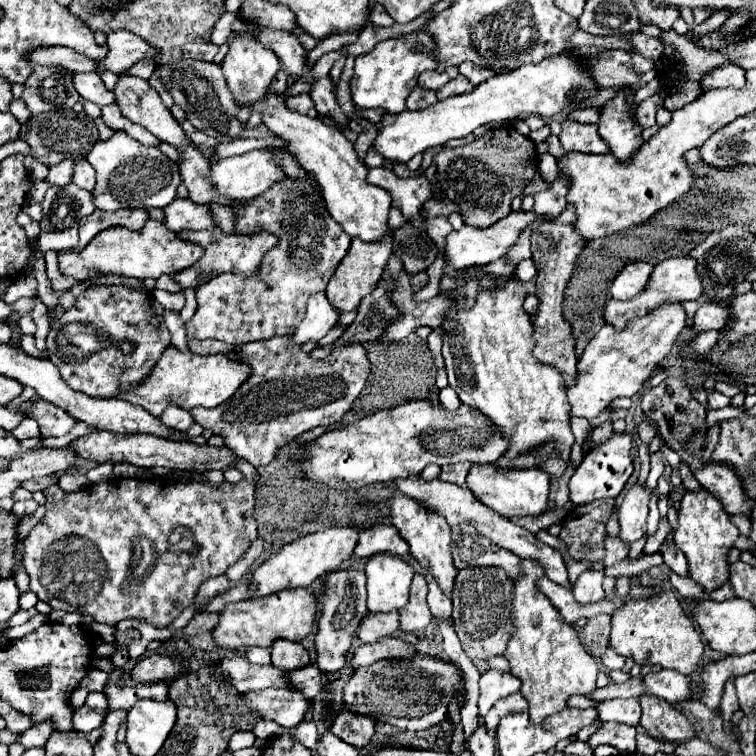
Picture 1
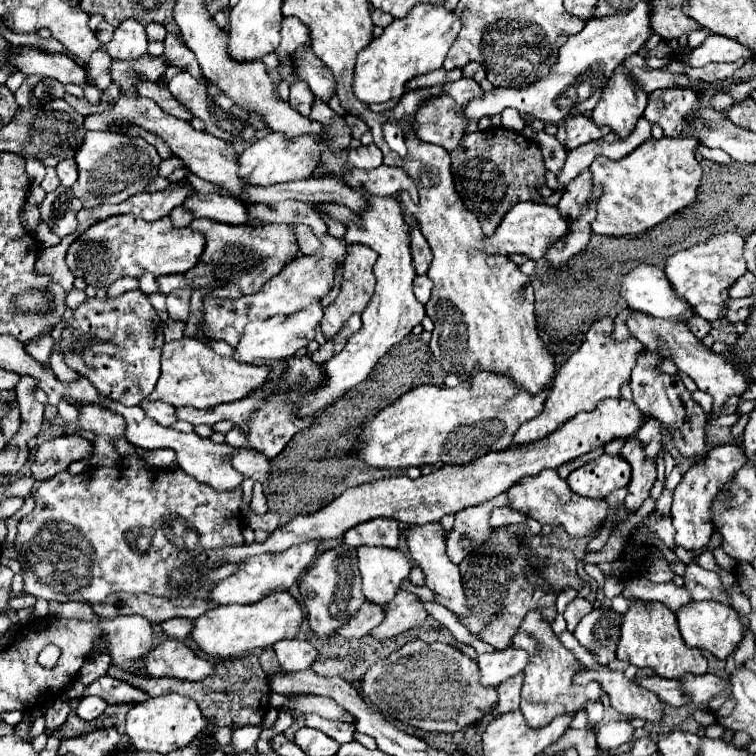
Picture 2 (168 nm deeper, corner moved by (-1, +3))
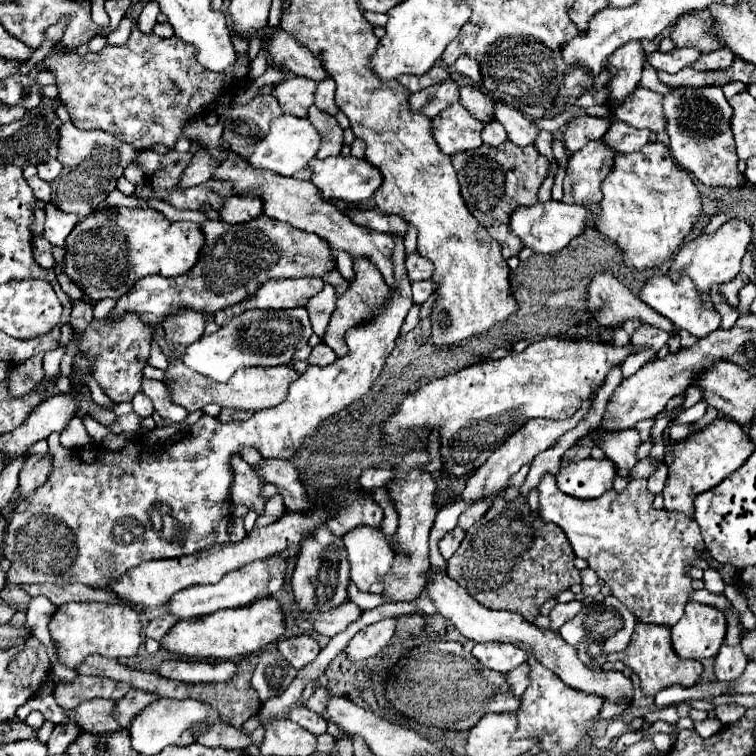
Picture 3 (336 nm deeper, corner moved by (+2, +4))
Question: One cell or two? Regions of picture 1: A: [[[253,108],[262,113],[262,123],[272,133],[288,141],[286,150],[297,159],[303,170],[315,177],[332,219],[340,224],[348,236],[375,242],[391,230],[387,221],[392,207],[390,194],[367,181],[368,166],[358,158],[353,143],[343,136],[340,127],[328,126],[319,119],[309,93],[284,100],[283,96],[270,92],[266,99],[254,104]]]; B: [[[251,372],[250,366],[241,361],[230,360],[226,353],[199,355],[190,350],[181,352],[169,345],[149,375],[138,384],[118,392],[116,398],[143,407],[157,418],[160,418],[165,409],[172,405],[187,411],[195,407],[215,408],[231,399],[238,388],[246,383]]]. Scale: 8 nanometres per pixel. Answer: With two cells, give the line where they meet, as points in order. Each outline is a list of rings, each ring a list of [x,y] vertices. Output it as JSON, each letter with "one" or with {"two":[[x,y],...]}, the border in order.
{"A":{"two":[[284,100],[284,104],[292,111],[311,117],[318,117]]},"B":"one"}

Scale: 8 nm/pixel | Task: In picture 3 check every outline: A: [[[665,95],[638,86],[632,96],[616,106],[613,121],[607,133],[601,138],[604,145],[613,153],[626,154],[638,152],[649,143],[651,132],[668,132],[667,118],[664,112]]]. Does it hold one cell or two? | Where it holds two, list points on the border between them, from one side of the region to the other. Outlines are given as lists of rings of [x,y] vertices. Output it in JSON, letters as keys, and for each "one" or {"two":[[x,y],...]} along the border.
{"A":{"two":[[613,119],[621,119],[633,127],[645,128],[651,131]]}}

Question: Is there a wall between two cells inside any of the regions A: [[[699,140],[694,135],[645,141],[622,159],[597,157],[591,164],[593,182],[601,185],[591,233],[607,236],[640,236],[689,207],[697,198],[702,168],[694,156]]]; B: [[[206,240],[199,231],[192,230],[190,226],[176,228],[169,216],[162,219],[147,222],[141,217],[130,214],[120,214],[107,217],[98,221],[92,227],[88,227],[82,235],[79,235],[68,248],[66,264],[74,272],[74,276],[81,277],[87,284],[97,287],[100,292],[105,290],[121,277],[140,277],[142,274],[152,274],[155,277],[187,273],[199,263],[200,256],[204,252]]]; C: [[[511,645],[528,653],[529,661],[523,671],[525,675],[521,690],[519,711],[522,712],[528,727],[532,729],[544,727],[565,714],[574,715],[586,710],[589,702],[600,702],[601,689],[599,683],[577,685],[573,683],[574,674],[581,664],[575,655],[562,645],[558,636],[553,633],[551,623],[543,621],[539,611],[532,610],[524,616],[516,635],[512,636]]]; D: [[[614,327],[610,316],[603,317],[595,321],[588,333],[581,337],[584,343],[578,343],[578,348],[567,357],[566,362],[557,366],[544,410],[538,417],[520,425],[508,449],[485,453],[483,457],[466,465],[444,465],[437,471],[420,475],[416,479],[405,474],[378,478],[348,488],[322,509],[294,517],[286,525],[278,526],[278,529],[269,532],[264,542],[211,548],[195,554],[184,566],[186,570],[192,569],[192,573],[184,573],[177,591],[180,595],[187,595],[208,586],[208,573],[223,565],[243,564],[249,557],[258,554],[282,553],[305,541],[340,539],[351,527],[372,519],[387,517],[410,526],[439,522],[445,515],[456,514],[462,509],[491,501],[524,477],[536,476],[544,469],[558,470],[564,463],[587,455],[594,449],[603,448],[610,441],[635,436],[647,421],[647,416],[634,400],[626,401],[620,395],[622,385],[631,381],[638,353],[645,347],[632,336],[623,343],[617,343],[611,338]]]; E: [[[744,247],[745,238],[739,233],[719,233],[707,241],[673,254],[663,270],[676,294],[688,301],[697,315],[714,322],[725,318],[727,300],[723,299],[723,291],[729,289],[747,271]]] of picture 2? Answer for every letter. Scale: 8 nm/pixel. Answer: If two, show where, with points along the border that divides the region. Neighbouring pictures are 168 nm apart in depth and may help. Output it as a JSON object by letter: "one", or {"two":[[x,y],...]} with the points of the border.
{"A":"one","B":"one","C":"one","D":{"two":[[621,396],[607,397],[593,409],[578,412],[542,439],[511,446]]},"E":"one"}

